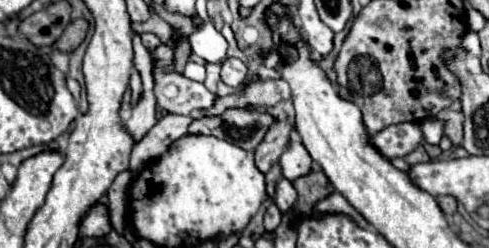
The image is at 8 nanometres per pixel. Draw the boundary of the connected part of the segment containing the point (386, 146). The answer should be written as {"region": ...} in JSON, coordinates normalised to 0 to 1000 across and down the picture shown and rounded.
{"region":[[[812,496],[787,512],[787,528],[775,528],[771,544],[755,552],[755,577],[791,641],[804,633],[828,633],[849,593],[861,585],[865,536],[853,496]]]}

